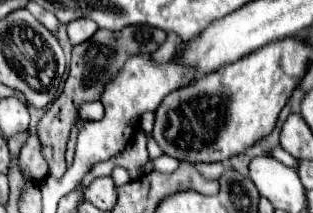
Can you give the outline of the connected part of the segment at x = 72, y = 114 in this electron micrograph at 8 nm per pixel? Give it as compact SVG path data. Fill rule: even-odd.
M127 26L127 28L121 30L121 34L111 32L111 30L97 30L93 34L93 38L89 38L87 42L73 46L71 72L69 72L69 78L65 82L65 88L37 124L37 138L41 142L41 152L43 152L43 156L47 160L47 166L49 166L49 176L61 178L67 170L65 148L67 148L69 132L79 118L81 104L101 100L101 88L105 88L105 80L111 80L113 76L117 76L117 72L123 68L123 64L129 56L137 56L141 52L151 52L153 50L151 46L163 44L165 38L167 38L167 34L159 28Z

